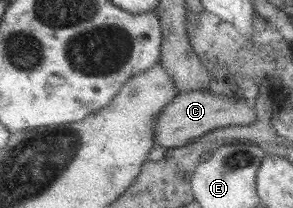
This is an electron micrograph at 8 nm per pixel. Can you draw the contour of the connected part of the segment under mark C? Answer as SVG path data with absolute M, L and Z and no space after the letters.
M189 90L177 93L155 117L153 141L166 149L187 145L202 134L222 126L246 125L256 120L253 103L239 96L221 96L209 91Z

